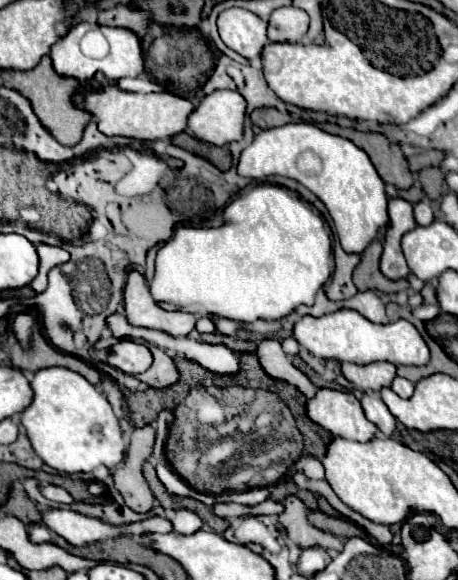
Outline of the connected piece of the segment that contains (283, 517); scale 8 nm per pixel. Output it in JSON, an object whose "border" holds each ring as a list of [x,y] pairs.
{"border":[[[287,497],[287,505],[285,511],[277,517],[277,523],[283,525],[287,529],[289,539],[299,545],[301,549],[307,547],[323,547],[327,551],[341,551],[343,541],[337,539],[335,535],[317,531],[309,521],[307,521],[307,507],[303,505],[303,501],[299,501],[297,497]]]}

